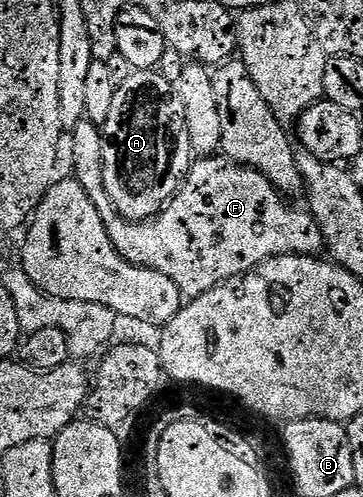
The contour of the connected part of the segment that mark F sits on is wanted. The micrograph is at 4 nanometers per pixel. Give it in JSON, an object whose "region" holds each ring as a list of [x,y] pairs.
{"region":[[[85,119],[76,123],[69,134],[70,153],[74,156],[73,180],[84,187],[88,199],[100,211],[100,219],[104,219],[104,227],[108,231],[108,239],[116,247],[116,251],[133,265],[145,269],[160,271],[160,275],[168,275],[176,287],[180,287],[183,298],[193,299],[212,291],[218,285],[224,285],[243,277],[255,269],[260,262],[269,257],[280,255],[300,255],[312,257],[321,254],[324,249],[322,228],[316,223],[314,214],[305,208],[297,209],[289,205],[287,198],[278,192],[276,186],[260,171],[248,166],[238,165],[223,155],[199,157],[191,164],[182,186],[175,191],[173,197],[162,206],[162,210],[149,221],[130,221],[115,209],[107,193],[107,178],[104,176],[102,161],[102,130]]]}

